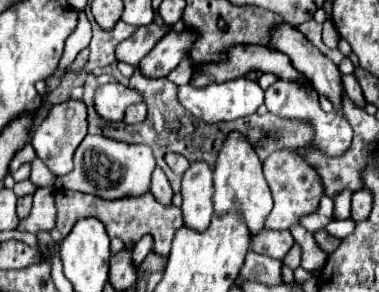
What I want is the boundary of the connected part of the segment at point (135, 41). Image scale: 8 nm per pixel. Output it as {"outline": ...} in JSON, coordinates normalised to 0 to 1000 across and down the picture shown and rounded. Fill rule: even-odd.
{"outline":[[[396,79],[385,92],[364,92],[354,106],[348,127],[338,127],[332,140],[322,140],[311,161],[306,161],[306,209],[327,209],[327,216],[343,216],[343,223],[364,223],[369,202],[422,140],[427,120],[438,120],[454,92],[433,86],[412,86],[412,79]]]}

